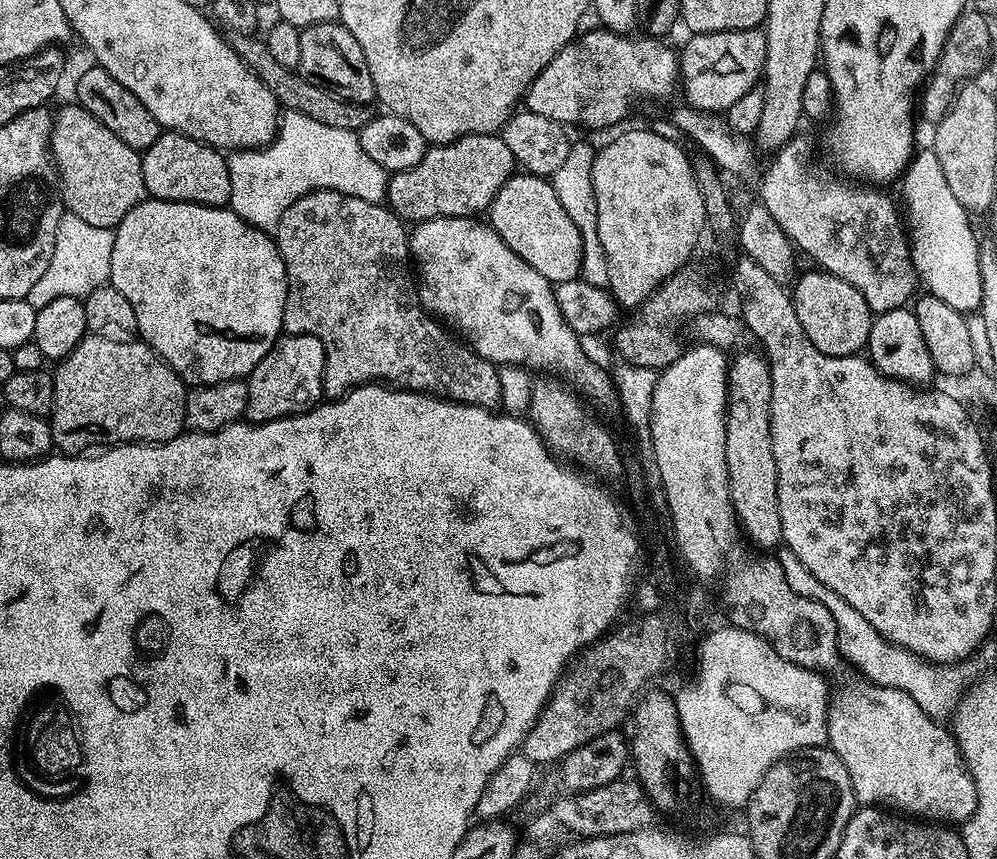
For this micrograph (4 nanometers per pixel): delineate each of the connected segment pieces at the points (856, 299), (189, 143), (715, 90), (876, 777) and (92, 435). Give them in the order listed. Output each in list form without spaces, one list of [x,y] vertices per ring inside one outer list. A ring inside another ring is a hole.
[[[823,270],[812,271],[816,272],[801,271],[790,288],[794,314],[798,314],[806,338],[810,338],[822,354],[854,356],[863,353],[868,347],[874,319],[870,306],[866,306],[866,298],[862,298],[850,282],[842,282],[842,278]]]
[[[161,131],[159,138],[154,142],[154,146],[143,149],[140,161],[142,162],[142,178],[144,179],[145,193],[153,200],[169,200],[170,202],[186,202],[187,204],[205,204],[206,206],[214,206],[222,208],[228,204],[230,198],[230,170],[228,169],[228,161],[225,153],[219,148],[211,148],[209,144],[198,142],[189,136],[183,136],[181,132]]]
[[[751,28],[750,30],[730,30],[729,32],[697,32],[687,37],[689,40],[685,42],[684,49],[681,47],[678,52],[680,62],[680,78],[679,83],[684,88],[684,96],[691,107],[697,108],[699,112],[714,112],[717,114],[727,113],[730,106],[734,106],[734,102],[738,102],[738,98],[742,98],[742,94],[746,94],[746,90],[757,87],[761,83],[762,73],[764,71],[764,63],[766,62],[766,38],[760,28]]]
[[[868,680],[844,684],[837,692],[835,689],[828,702],[827,747],[836,753],[842,766],[846,766],[857,805],[879,806],[944,826],[963,825],[974,814],[974,778],[968,773],[951,731],[941,721],[928,716],[922,706],[918,706],[918,702],[914,702],[914,698],[902,690],[882,686],[879,682],[872,681],[871,684]]]
[[[86,334],[80,339],[78,346],[74,346],[74,350],[70,350],[70,354],[55,365],[52,381],[52,442],[61,453],[80,454],[97,446],[137,442],[164,444],[185,431],[189,385],[184,383],[184,379],[149,344],[139,338],[128,342],[112,342],[108,337]]]

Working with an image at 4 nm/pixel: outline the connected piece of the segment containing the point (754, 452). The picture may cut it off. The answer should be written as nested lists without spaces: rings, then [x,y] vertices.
[[[759,351],[740,352],[731,357],[728,366],[728,417],[726,418],[726,462],[730,478],[730,498],[743,535],[757,544],[757,549],[772,550],[782,540],[782,518],[778,506],[778,474],[770,438],[770,390],[772,375],[768,361]]]

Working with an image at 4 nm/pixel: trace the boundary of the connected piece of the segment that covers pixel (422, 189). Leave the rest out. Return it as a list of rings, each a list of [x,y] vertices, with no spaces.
[[[470,134],[449,144],[433,144],[417,165],[389,175],[386,204],[405,222],[435,216],[475,217],[492,205],[498,190],[506,186],[517,168],[510,146],[500,134]]]

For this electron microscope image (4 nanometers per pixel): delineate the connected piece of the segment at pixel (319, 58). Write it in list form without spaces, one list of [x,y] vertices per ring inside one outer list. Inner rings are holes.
[[[335,20],[322,22],[300,29],[300,36],[298,59],[300,75],[314,82],[314,86],[330,90],[348,104],[371,105],[376,100],[374,78],[370,78],[370,66],[366,66],[366,54],[362,54],[362,46],[358,46],[354,34],[350,34],[350,30],[346,30],[344,24]]]

